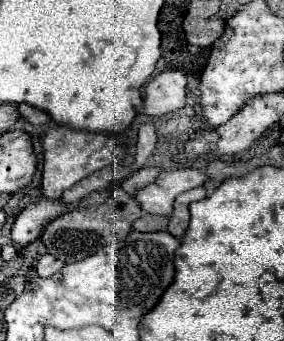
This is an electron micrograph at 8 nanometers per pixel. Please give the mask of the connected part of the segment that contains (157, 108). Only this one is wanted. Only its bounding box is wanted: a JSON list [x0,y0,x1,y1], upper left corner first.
[139,69,187,117]

